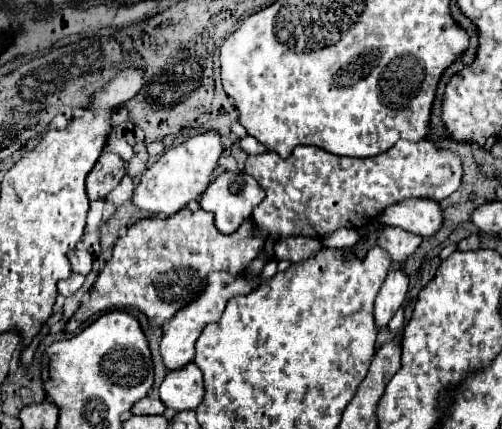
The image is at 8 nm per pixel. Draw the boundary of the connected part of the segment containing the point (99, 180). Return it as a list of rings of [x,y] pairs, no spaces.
[[[102,153],[94,169],[86,177],[86,191],[90,199],[106,199],[110,191],[122,181],[126,173],[124,161],[114,153]]]

